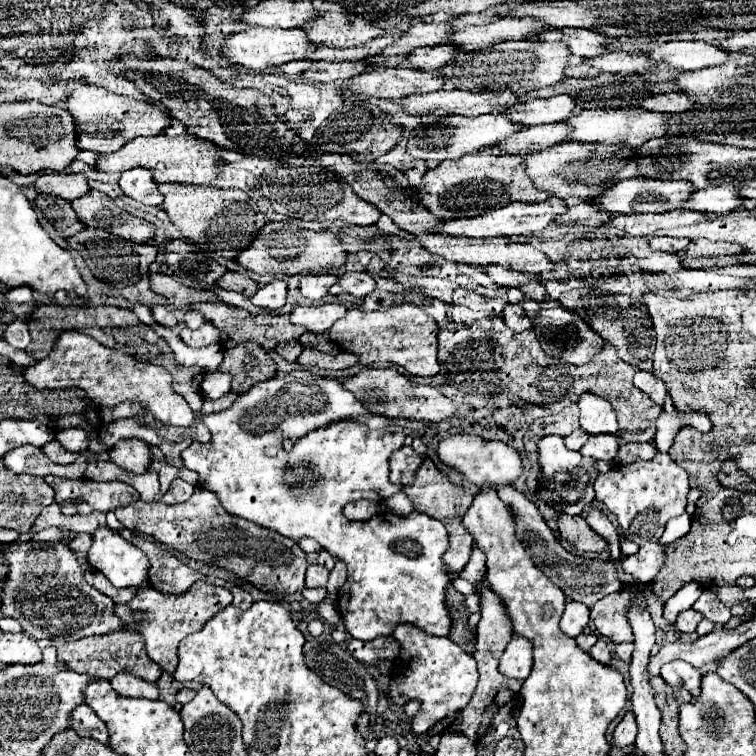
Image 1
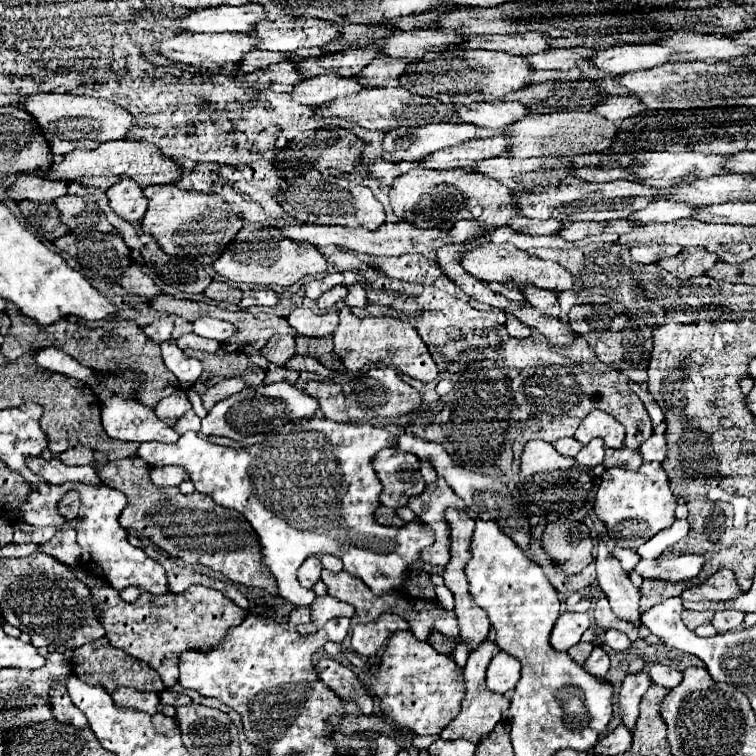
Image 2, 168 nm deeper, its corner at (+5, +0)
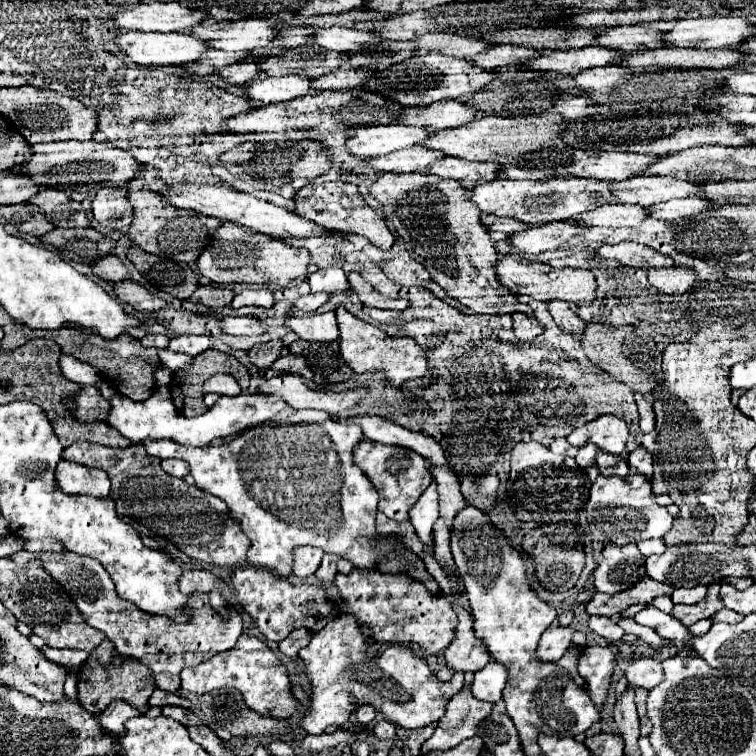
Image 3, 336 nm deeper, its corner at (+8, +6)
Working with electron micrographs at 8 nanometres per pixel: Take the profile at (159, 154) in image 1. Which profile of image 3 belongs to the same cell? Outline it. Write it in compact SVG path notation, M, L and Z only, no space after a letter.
M50 142L50 144L34 144L32 156L22 162L20 174L30 176L36 186L46 188L60 188L60 186L78 186L78 184L98 184L98 186L124 186L130 182L138 172L142 172L142 166L120 148L114 148L108 142Z

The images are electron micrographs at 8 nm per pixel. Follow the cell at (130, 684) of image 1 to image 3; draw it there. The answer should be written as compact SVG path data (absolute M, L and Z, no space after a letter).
M112 702L108 706L108 710L100 714L102 728L114 738L114 750L112 750L112 754L120 754L120 744L118 742L126 734L124 722L128 718L134 718L134 716L138 716L138 710L134 710L132 706L126 706L126 702Z

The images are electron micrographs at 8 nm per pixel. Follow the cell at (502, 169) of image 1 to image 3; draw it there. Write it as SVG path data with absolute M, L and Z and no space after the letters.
M380 174L368 192L382 204L386 220L404 240L410 256L430 272L430 278L440 284L450 298L456 298L460 304L472 308L474 314L492 314L494 306L516 302L510 290L496 278L494 266L498 258L488 230L480 224L482 214L478 214L478 210L466 202L466 188L458 186L458 182L442 180L430 174Z

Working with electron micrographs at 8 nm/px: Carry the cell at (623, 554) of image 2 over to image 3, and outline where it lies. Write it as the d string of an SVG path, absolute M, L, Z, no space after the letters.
M606 544L602 560L594 570L594 590L602 594L618 594L632 588L646 576L646 558L636 544Z

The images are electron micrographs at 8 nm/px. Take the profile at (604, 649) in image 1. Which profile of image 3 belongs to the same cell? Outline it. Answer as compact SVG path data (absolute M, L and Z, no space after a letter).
M588 646L582 650L578 658L578 674L586 680L588 694L598 708L598 712L604 710L610 678L614 672L614 654L610 648L602 646Z

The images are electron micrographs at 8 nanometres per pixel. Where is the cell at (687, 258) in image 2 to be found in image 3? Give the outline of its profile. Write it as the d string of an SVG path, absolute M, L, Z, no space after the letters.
M682 266L648 270L648 282L660 294L684 294L692 288L694 280L696 280L696 272L690 268L682 268Z

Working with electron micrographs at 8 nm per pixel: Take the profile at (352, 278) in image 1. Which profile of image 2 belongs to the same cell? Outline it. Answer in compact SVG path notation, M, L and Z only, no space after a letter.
M335 286L335 288L327 290L327 292L317 300L317 306L319 306L321 310L327 310L327 308L331 308L335 302L345 300L345 296L347 296L347 286Z

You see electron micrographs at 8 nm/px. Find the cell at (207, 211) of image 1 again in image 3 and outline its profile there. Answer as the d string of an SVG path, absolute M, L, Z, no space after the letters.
M138 190L128 196L128 202L134 210L134 220L126 232L126 236L132 240L134 246L148 254L174 258L178 262L196 262L202 246L210 242L210 234L222 224L218 218L206 218L202 214L194 214L192 210L180 210L170 206L164 198L158 198L156 192L150 190Z

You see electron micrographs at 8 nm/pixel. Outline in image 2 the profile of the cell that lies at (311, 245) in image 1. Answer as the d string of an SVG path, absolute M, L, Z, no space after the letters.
M243 226L239 236L233 238L233 244L221 254L221 258L213 264L215 272L225 276L231 282L247 282L247 284L261 284L261 286L291 286L297 280L313 274L321 274L327 270L327 258L319 252L315 244L309 242L295 242L291 238L281 236L275 228L255 228Z

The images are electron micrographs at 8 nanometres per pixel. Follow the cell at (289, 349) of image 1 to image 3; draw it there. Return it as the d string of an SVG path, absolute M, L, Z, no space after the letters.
M272 340L272 342L266 342L266 344L258 344L248 352L248 358L260 370L268 370L272 366L272 362L280 356L282 346L284 346L282 340Z

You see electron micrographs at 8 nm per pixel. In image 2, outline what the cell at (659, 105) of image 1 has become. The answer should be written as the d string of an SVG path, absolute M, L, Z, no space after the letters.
M611 96L597 108L597 112L609 120L623 120L629 116L637 116L643 110L645 104L637 96Z

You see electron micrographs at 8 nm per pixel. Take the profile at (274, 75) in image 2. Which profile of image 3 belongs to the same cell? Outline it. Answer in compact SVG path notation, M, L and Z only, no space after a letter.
M238 62L238 64L230 64L224 66L220 70L216 70L216 74L226 80L228 84L246 84L252 78L260 76L260 66L256 62Z

